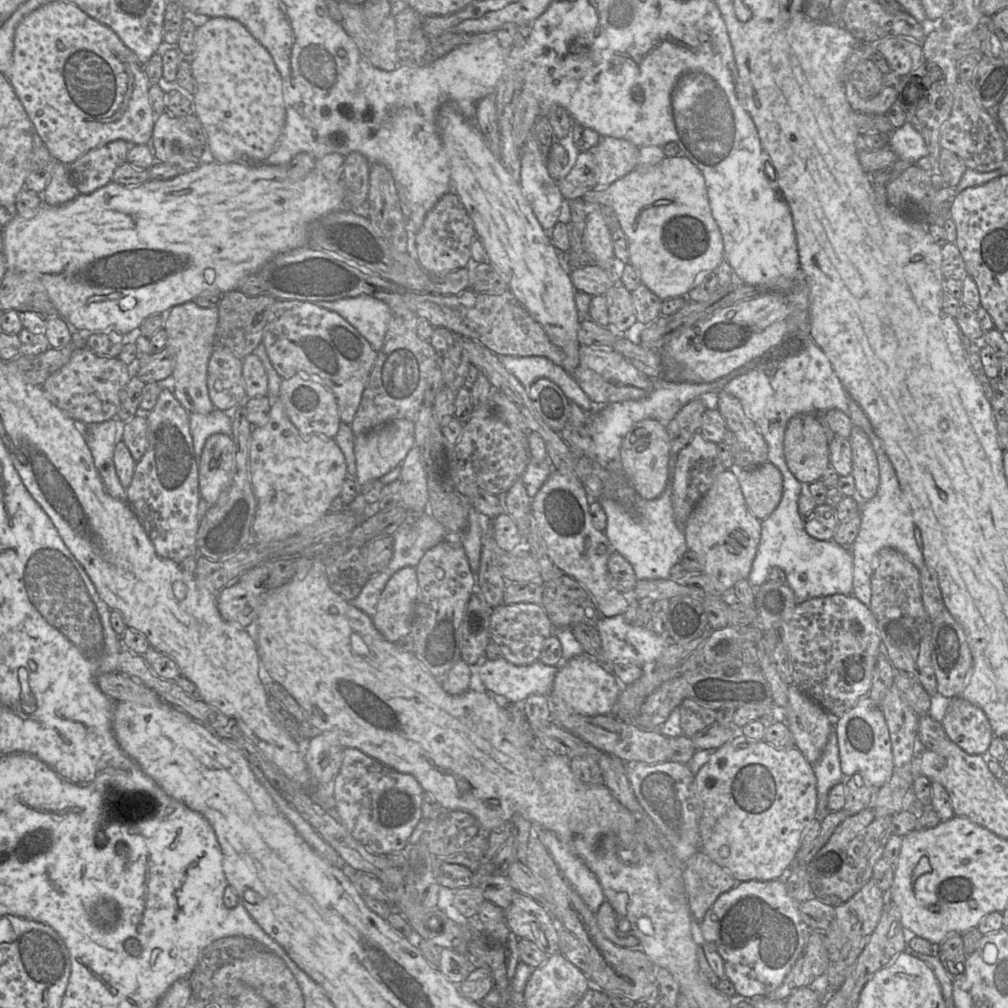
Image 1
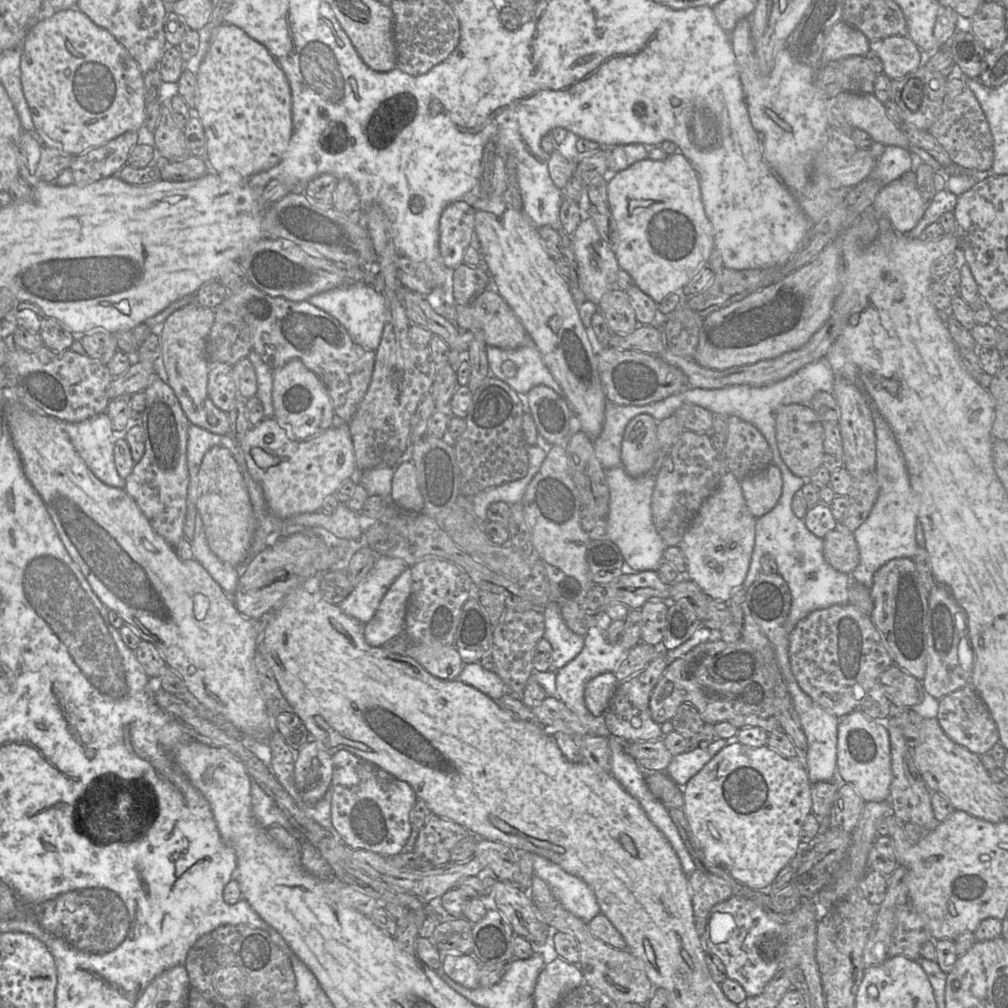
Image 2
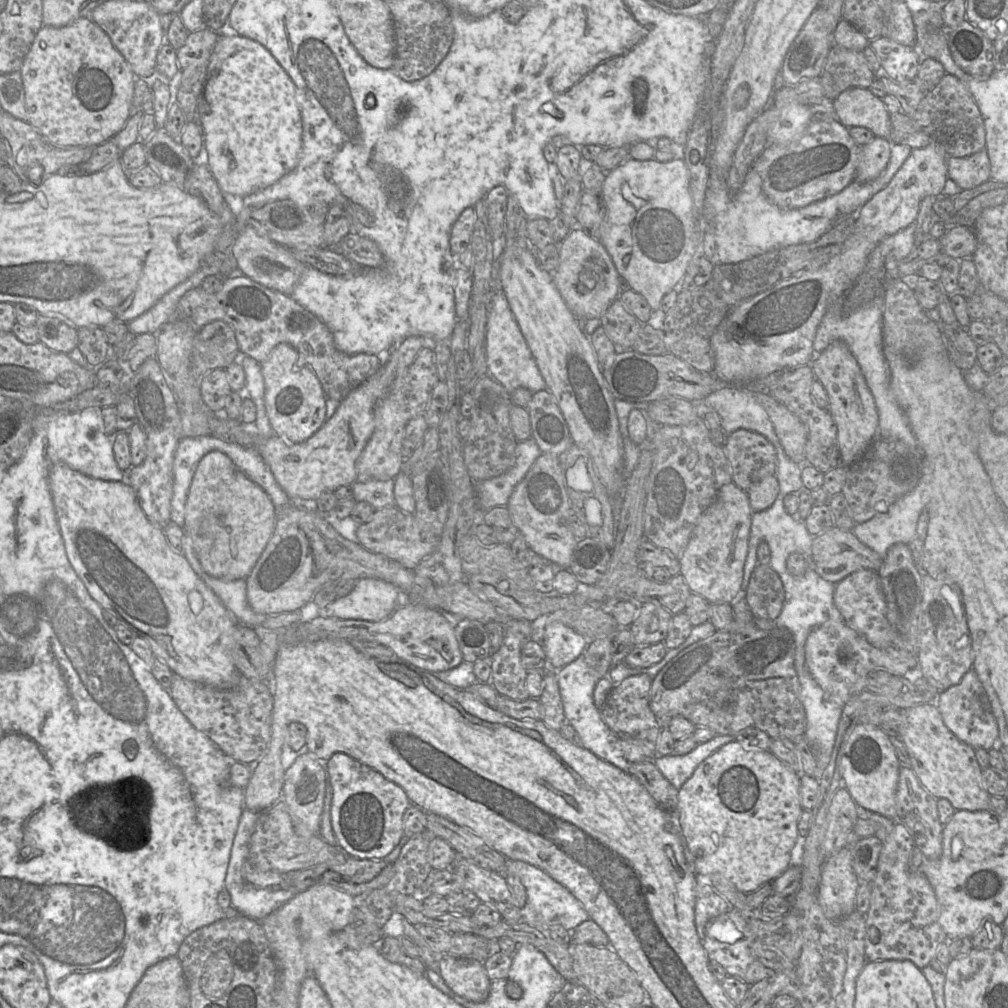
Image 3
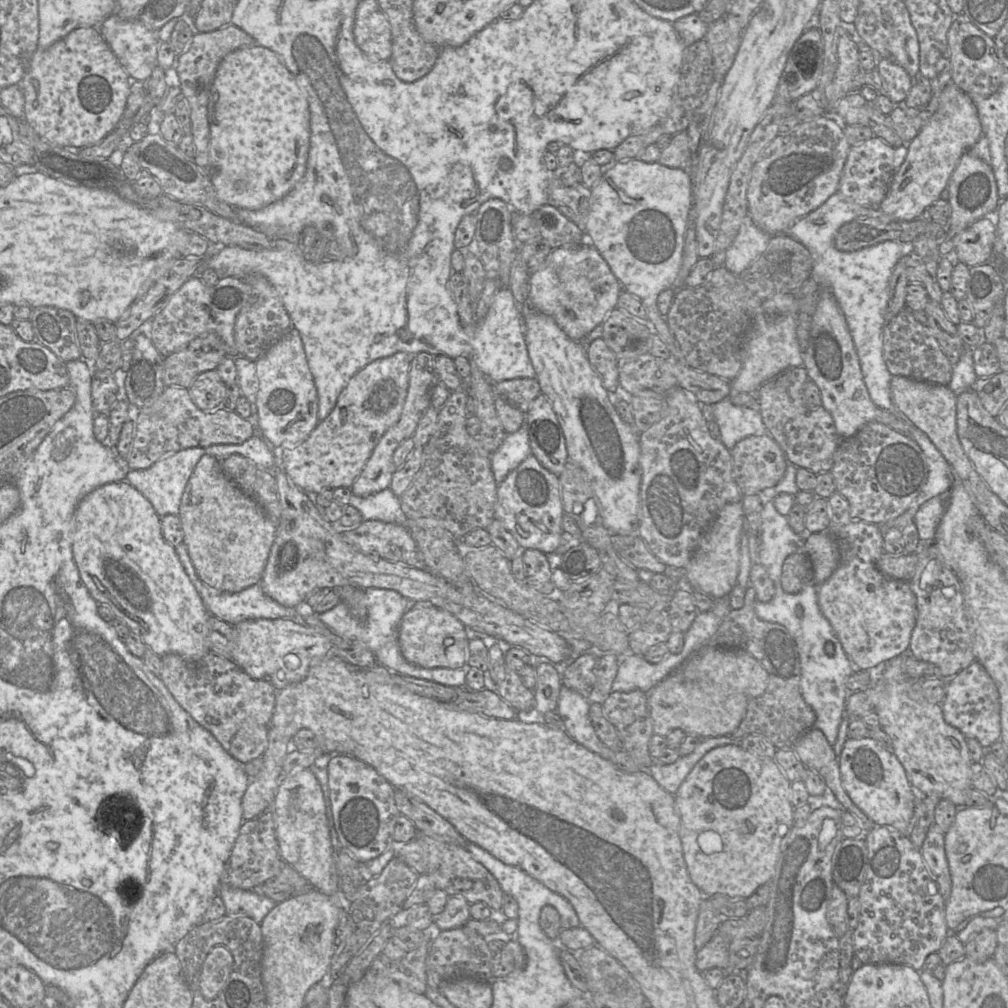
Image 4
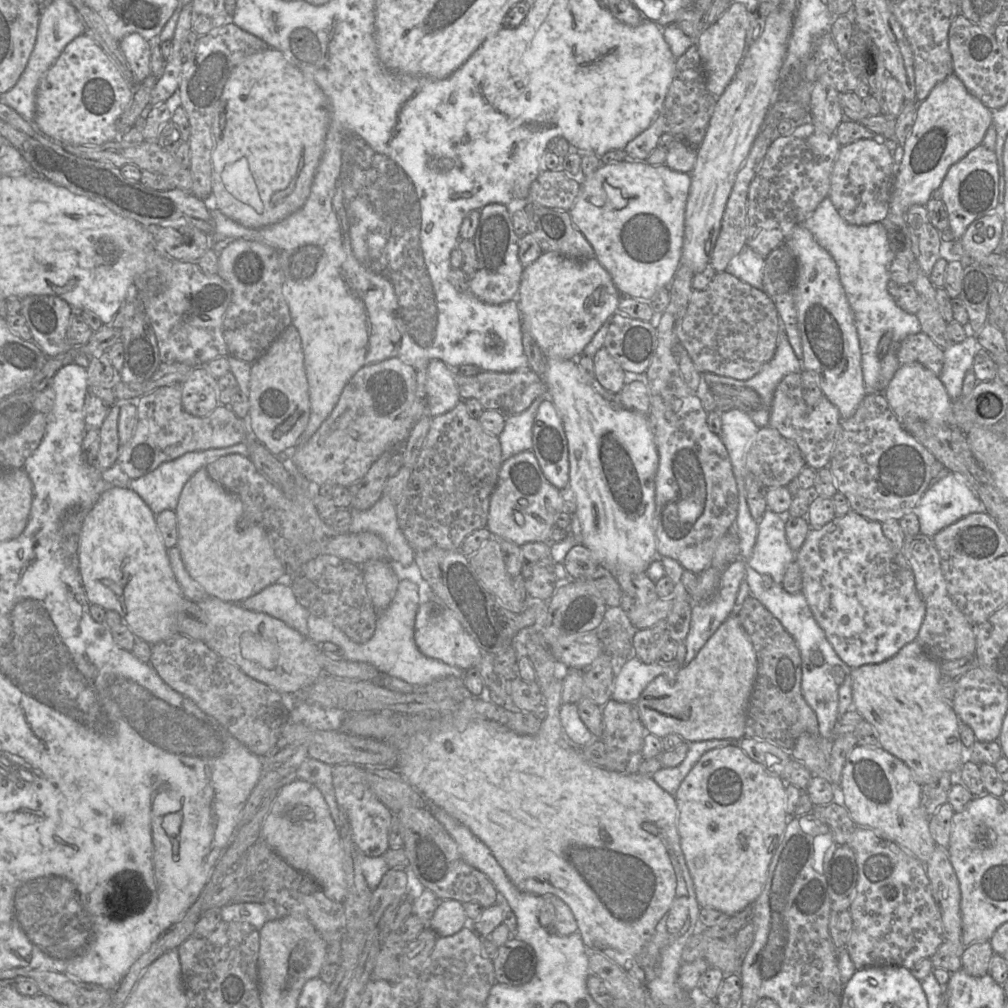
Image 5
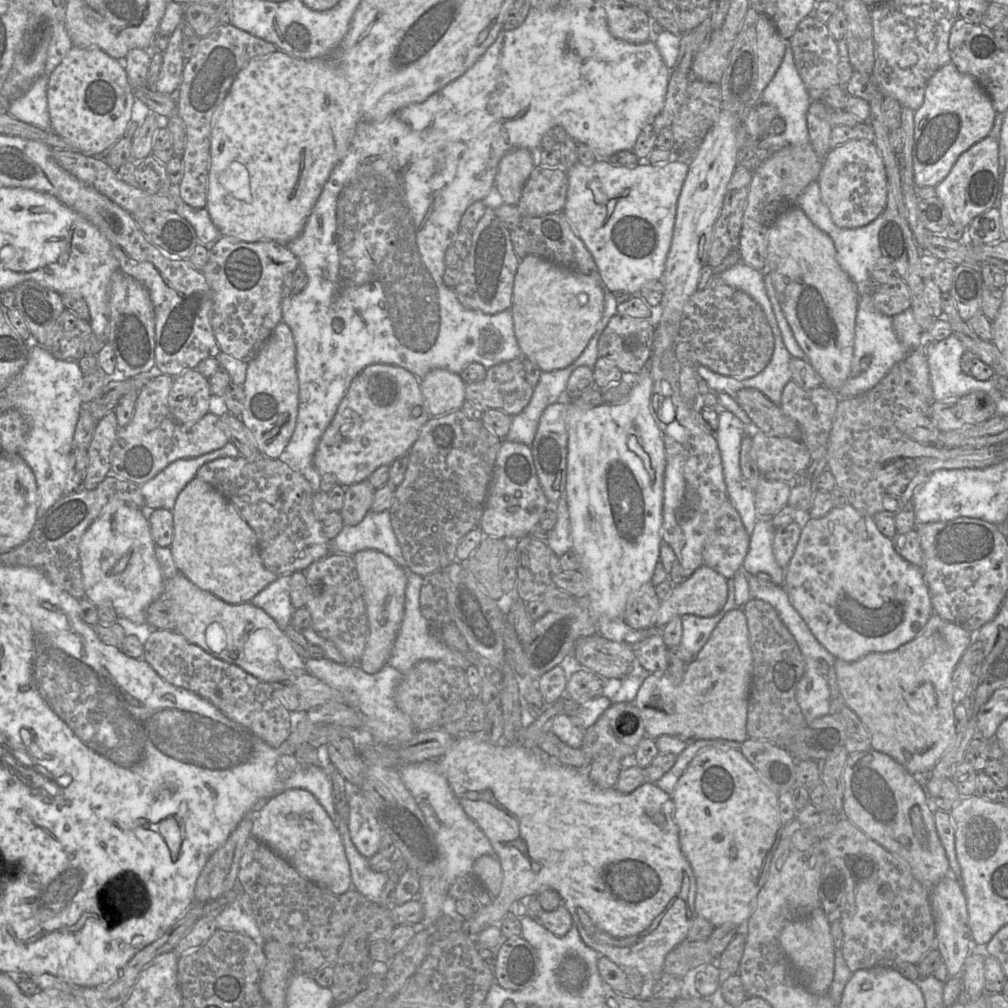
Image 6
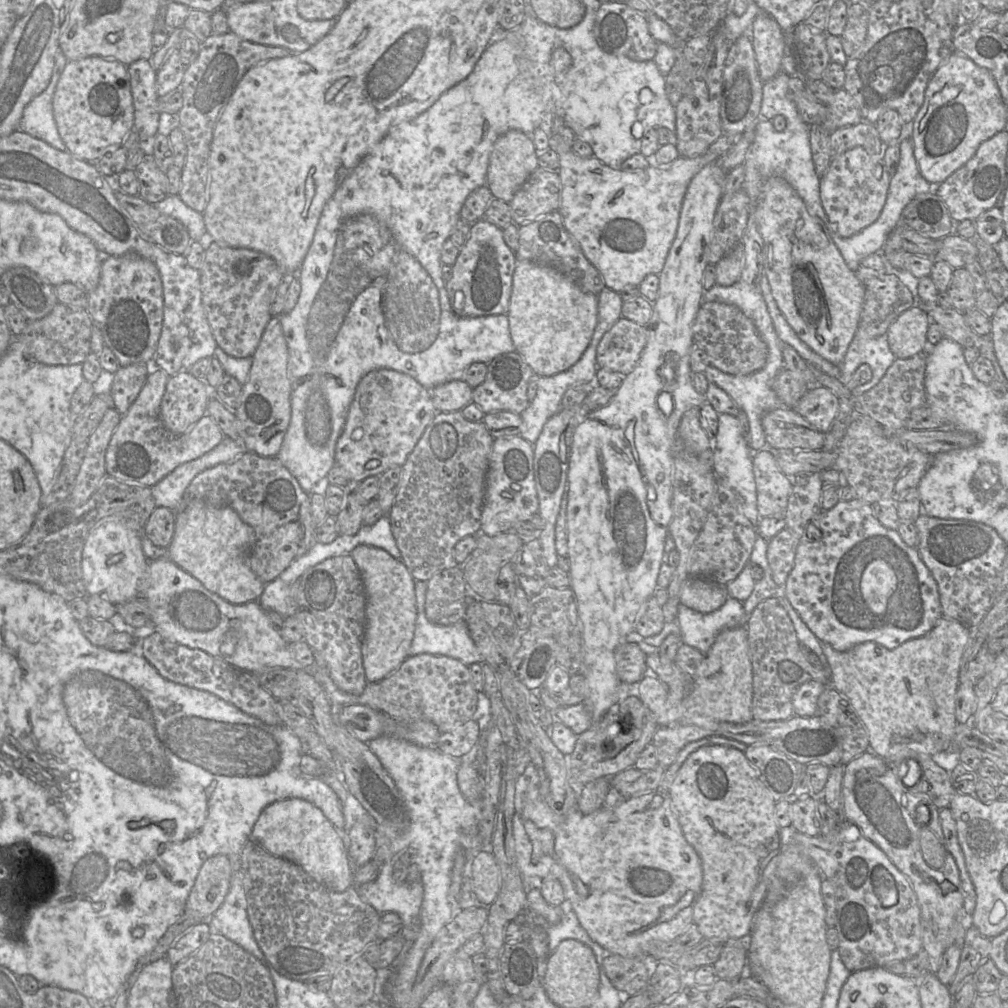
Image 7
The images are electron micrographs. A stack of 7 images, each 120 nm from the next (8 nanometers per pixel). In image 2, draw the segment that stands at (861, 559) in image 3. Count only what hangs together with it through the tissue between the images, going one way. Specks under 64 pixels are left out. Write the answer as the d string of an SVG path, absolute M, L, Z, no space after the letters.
M841 526L829 531L823 538L823 555L835 570L850 575L859 563L859 549L850 532Z

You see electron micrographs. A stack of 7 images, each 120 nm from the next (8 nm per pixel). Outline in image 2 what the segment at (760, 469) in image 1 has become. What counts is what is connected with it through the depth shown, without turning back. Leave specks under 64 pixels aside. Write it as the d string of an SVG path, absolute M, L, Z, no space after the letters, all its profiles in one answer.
M771 463L763 471L741 480L740 485L748 510L757 519L771 511L781 497L781 470Z

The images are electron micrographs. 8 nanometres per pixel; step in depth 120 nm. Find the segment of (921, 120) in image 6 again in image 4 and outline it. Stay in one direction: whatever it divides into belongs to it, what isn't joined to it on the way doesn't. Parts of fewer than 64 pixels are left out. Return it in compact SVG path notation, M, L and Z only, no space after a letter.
M953 82L938 96L938 107L907 146L904 162L894 172L888 192L878 209L898 220L910 221L926 216L926 209L941 198L961 156L983 135L977 108L972 98Z

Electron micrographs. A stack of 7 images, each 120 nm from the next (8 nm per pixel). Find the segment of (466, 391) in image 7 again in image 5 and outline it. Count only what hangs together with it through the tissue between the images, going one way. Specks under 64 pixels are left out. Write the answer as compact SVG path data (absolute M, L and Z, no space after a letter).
M430 360L427 366L426 414L437 417L452 410L462 400L455 383L455 370L440 360Z

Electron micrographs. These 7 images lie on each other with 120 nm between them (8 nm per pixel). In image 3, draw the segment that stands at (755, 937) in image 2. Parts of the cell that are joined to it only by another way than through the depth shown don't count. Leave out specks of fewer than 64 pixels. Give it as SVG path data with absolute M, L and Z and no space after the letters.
M734 907L728 911L727 916L740 932L740 937L733 943L719 942L707 937L705 933L703 947L709 961L717 962L728 976L739 978L749 986L773 976L773 970L758 962L751 952L751 932L747 917Z

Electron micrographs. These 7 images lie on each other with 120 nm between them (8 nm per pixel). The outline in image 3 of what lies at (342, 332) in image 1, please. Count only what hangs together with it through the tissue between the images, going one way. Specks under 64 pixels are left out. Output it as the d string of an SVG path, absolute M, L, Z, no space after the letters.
M244 275L224 278L222 288L213 294L205 292L201 286L188 290L169 321L176 320L187 321L196 332L212 321L226 322L235 332L241 355L248 355L260 364L279 343L290 344L315 373L326 397L339 402L377 372L383 357L339 351L331 331L316 315L290 295L267 288Z

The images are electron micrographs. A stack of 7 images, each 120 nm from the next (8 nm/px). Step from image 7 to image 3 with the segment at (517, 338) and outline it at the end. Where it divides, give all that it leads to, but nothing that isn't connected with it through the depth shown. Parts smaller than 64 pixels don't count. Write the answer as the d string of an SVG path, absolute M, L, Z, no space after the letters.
M577 226L559 244L559 265L552 278L567 307L580 320L601 318L620 294L620 275L609 253L599 239Z

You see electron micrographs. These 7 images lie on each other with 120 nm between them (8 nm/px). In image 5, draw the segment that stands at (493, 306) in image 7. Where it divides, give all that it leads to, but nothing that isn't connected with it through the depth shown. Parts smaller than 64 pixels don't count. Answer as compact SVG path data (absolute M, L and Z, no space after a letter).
M490 203L480 209L480 219L473 238L478 268L469 280L469 290L479 300L499 305L516 300L523 266L518 256L519 237L514 231L511 219L512 208L501 203Z

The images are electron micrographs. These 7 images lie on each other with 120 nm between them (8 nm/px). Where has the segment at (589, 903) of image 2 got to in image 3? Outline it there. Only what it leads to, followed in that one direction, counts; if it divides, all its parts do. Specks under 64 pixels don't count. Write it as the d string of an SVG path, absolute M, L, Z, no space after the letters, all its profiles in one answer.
M508 860L503 874L505 876L507 874L518 876L526 889L527 900L521 909L521 914L526 917L528 925L548 933L551 926L559 924L572 932L590 918L583 904L566 887L542 869L524 861Z

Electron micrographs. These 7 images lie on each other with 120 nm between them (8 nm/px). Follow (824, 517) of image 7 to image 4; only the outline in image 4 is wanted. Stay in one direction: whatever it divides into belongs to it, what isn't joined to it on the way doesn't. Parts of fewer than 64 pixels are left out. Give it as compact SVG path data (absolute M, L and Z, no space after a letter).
M852 519L846 525L831 524L828 530L837 542L840 559L832 575L818 586L818 605L848 659L857 670L870 670L909 653L917 617L916 596L909 581L888 577L876 567L884 553L881 526Z

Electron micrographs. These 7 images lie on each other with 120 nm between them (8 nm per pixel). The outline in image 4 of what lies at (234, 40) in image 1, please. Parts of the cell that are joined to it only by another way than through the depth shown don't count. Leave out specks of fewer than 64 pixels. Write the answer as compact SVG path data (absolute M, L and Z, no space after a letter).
M254 44L250 47L235 50L221 61L210 90L208 104L208 120L210 128L210 164L211 181L217 196L236 209L259 210L284 197L301 180L306 169L310 148L310 111L306 97L296 83L293 75L283 64L280 57L272 50Z

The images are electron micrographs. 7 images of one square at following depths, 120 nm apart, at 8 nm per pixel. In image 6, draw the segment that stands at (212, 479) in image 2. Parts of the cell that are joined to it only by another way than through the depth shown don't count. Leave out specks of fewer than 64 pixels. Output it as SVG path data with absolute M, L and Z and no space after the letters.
M194 477L179 493L173 513L173 540L169 548L171 549L172 557L179 572L183 573L193 584L202 590L211 592L226 603L240 604L250 602L252 598L262 591L266 586L275 581L278 576L267 570L261 560L258 539L253 529L247 524L244 518L239 514L234 504L223 496L219 491L212 487L207 482Z

